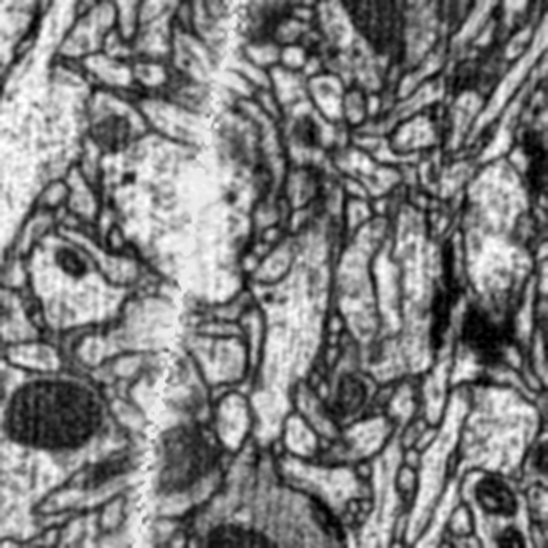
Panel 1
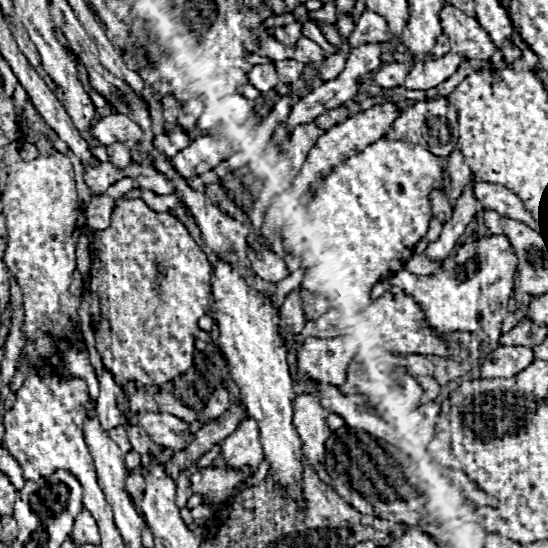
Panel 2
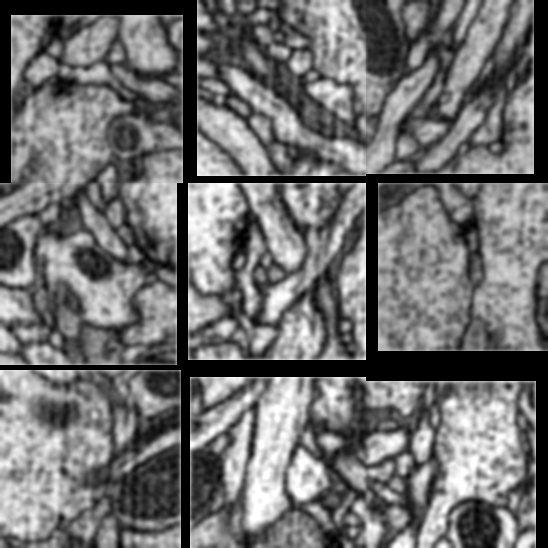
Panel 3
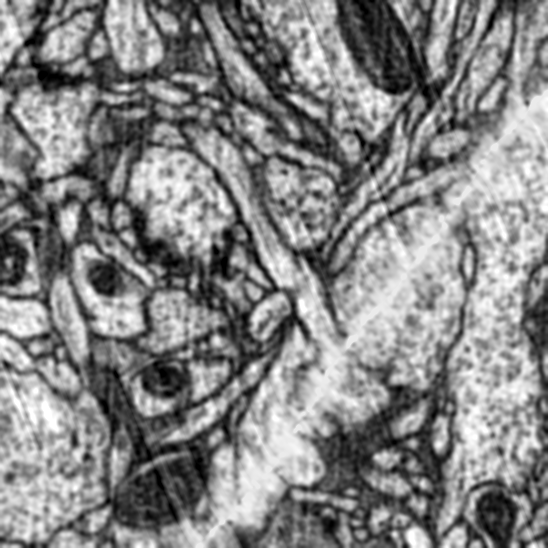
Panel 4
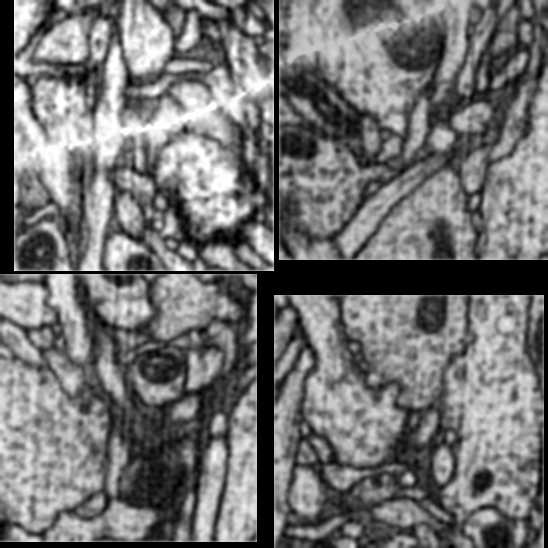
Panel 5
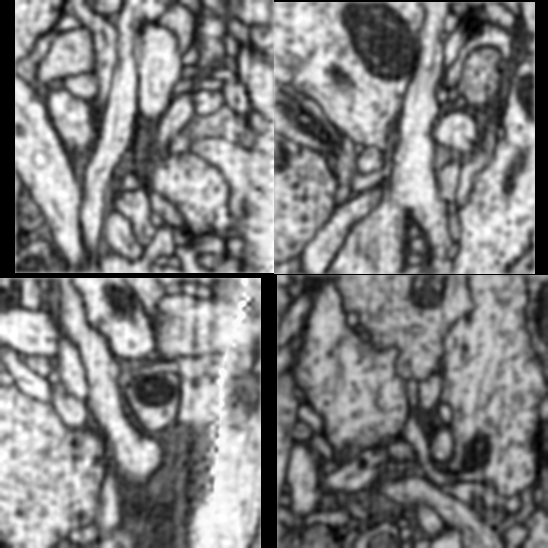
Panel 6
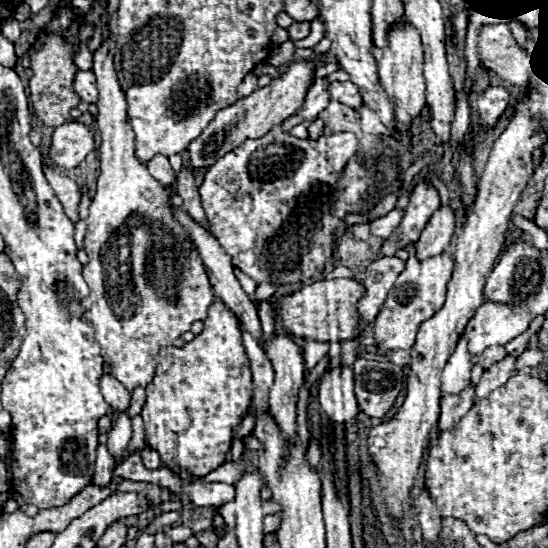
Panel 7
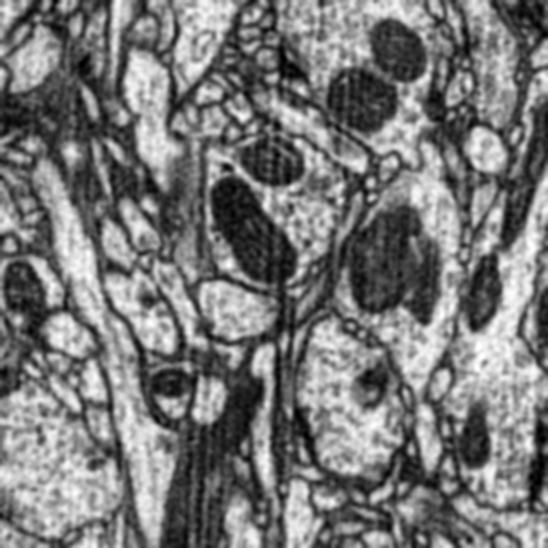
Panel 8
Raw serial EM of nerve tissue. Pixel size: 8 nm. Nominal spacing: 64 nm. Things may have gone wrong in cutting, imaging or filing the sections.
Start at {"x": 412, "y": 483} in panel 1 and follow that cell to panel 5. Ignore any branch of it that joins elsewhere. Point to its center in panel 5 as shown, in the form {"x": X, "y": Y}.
{"x": 428, "y": 540}

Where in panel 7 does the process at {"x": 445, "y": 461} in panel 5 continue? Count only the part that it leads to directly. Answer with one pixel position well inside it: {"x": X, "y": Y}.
{"x": 105, "y": 464}

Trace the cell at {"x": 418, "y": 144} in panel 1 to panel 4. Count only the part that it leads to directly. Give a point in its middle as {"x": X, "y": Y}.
{"x": 445, "y": 145}

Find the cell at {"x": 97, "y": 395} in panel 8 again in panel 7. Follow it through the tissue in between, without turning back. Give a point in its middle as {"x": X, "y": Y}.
{"x": 456, "y": 377}

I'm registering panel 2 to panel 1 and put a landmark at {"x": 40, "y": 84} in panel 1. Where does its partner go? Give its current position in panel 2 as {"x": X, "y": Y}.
{"x": 510, "y": 84}

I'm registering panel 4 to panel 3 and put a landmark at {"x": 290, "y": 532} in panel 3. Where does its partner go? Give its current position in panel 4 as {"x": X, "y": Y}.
{"x": 287, "y": 515}

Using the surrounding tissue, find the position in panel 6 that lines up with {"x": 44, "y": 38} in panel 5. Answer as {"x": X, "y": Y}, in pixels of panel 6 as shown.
{"x": 53, "y": 46}

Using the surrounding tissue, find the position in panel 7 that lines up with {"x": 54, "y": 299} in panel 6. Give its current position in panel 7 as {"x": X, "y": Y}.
{"x": 479, "y": 286}

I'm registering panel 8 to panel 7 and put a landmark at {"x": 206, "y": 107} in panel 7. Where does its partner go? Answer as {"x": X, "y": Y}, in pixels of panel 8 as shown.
{"x": 341, "y": 107}

